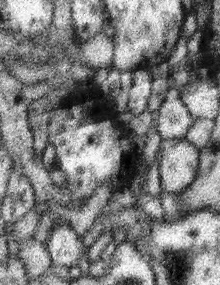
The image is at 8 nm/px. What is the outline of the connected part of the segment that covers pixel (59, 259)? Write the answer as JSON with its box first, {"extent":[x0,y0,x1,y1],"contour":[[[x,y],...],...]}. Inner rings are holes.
{"extent":[45,222,88,267],"contour":[[[57,222],[54,225],[49,241],[45,242],[51,254],[54,265],[65,265],[75,267],[81,259],[81,255],[86,255],[88,248],[83,245],[83,239],[69,225]]]}

